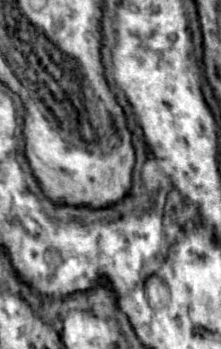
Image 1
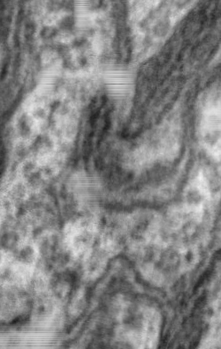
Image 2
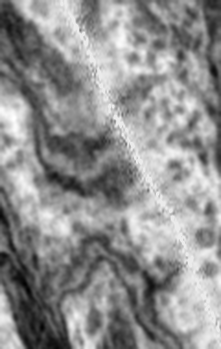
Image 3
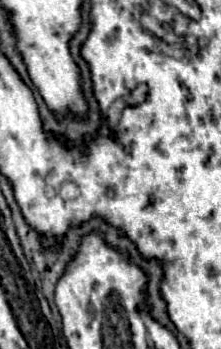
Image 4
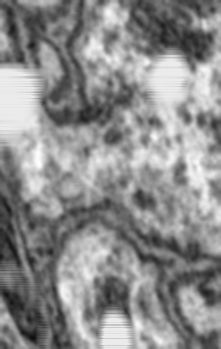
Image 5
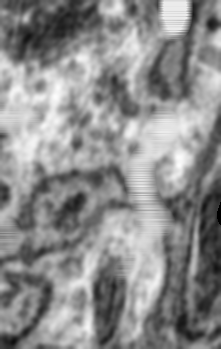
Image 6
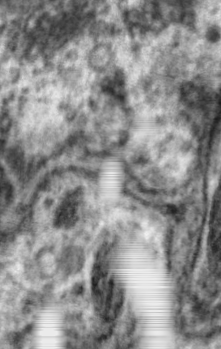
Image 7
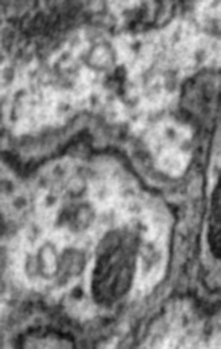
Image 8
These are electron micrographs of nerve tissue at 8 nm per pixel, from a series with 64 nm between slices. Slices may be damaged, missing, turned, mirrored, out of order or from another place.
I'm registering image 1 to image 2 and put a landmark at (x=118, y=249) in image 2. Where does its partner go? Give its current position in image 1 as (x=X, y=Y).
(x=104, y=247)

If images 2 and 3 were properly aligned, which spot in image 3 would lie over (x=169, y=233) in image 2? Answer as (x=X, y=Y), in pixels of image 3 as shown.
(x=53, y=236)

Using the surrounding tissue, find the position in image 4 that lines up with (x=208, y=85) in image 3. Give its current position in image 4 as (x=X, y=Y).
(x=211, y=91)

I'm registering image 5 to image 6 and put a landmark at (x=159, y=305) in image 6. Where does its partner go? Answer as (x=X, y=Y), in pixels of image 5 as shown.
(x=59, y=305)

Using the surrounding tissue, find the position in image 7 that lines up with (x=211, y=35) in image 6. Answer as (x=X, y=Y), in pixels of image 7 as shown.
(x=211, y=45)

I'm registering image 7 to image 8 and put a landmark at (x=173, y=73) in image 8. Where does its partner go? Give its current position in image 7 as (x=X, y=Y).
(x=172, y=78)

